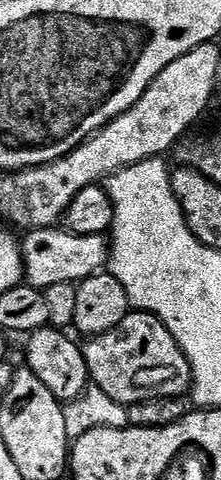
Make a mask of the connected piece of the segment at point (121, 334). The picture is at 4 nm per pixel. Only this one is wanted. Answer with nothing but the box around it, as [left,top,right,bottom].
[82,311,192,407]

